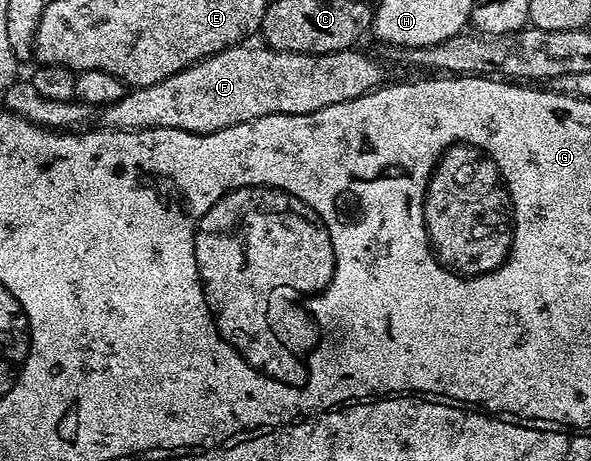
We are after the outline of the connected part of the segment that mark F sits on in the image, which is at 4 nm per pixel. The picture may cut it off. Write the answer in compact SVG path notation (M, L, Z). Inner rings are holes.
M259 46L229 48L220 54L212 54L176 74L156 82L152 86L130 88L120 102L101 109L100 121L103 128L115 128L131 132L145 128L171 128L185 132L219 132L240 122L252 122L272 114L312 114L324 110L324 106L336 106L336 102L348 102L360 98L387 83L388 76L378 60L365 56L359 50L329 52L328 54L300 54L299 52L278 52L275 48Z

